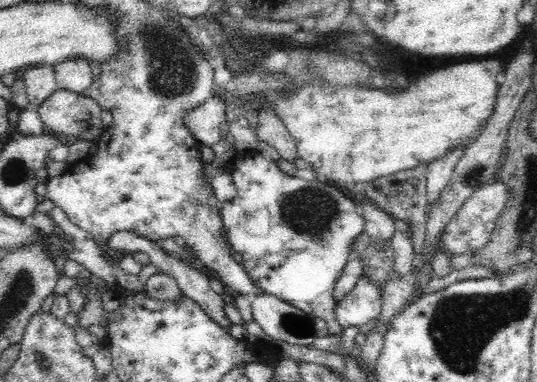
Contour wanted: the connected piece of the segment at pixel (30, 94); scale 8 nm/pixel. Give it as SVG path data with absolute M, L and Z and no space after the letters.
M28 65L19 76L24 80L27 98L34 107L43 104L58 89L53 66Z

